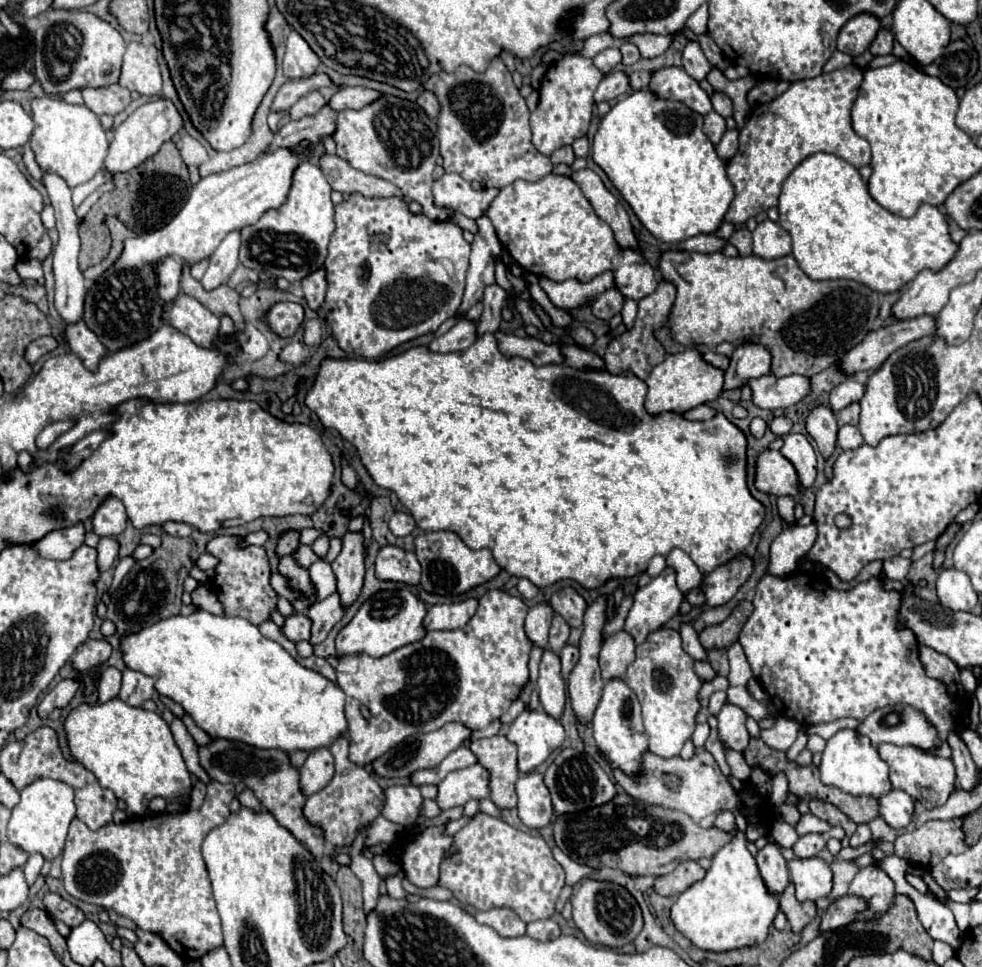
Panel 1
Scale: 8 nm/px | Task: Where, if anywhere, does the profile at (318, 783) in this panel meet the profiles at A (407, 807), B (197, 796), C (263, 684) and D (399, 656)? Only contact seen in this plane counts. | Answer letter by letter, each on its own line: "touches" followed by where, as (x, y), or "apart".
A: apart
B: apart
C: touches (318, 748)
D: apart

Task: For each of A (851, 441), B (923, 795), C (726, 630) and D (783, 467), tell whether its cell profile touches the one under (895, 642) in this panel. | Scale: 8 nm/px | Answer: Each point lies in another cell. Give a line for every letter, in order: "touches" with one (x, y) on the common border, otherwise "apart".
A: apart
B: touches (938, 756)
C: touches (745, 621)
D: apart

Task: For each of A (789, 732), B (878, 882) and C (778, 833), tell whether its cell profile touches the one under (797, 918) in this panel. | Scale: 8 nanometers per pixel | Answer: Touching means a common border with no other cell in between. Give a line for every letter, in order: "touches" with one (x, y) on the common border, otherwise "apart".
A: apart
B: apart
C: apart

